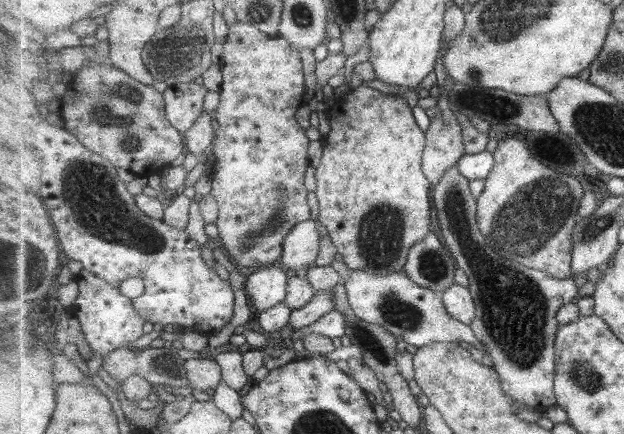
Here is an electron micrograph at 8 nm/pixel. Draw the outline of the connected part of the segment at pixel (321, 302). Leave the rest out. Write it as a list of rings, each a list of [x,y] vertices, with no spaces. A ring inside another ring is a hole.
[[[334,292],[320,293],[307,306],[293,310],[287,330],[294,335],[292,330],[300,330],[301,328],[312,326],[312,324],[318,322],[324,315],[334,310],[337,310]]]

